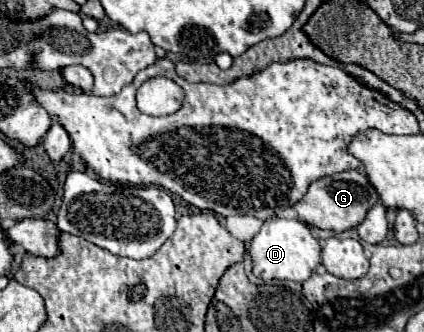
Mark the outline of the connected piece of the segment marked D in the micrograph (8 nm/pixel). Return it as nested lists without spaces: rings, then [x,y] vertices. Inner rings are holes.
[[[281,217],[267,219],[259,229],[259,233],[253,237],[249,253],[253,259],[253,271],[263,281],[271,279],[305,281],[309,279],[313,269],[321,263],[319,241],[311,235],[307,223],[299,219],[281,219]]]

